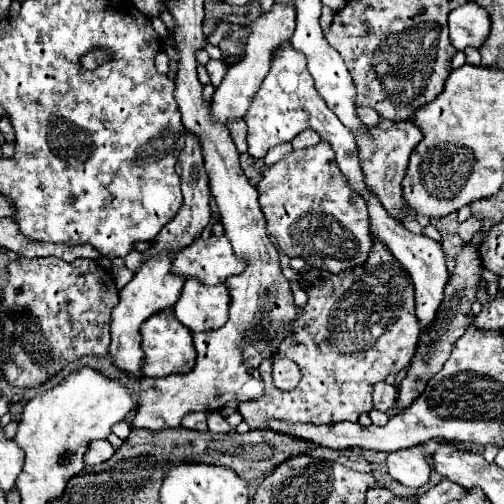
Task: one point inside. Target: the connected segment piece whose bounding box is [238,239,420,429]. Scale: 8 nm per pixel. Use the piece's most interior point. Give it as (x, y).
(340, 355)

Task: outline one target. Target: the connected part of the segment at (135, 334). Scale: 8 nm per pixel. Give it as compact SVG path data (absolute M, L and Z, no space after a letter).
M162 253L142 265L142 269L134 275L134 279L120 291L120 303L112 309L110 319L110 359L112 365L124 373L128 373L130 379L142 379L142 363L144 363L144 351L140 347L140 325L154 313L174 307L174 303L180 299L184 279L170 273L170 263L174 259L174 253Z

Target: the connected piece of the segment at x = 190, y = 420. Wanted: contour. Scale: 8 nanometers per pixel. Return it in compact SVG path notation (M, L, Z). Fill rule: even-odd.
M190 413L182 419L180 423L182 427L186 429L196 429L196 431L208 431L208 425L206 425L206 413Z

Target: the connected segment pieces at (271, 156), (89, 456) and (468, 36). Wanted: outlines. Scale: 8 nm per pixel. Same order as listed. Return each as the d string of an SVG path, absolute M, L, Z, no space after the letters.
M290 142L282 143L270 149L266 156L263 158L263 161L266 166L271 166L284 158L284 156L292 150L293 147Z
M102 439L102 441L92 441L86 455L84 455L84 465L98 465L104 463L106 459L110 459L114 455L114 447Z
M470 1L448 15L450 41L458 51L466 47L480 49L490 33L488 11L482 9L476 1Z

